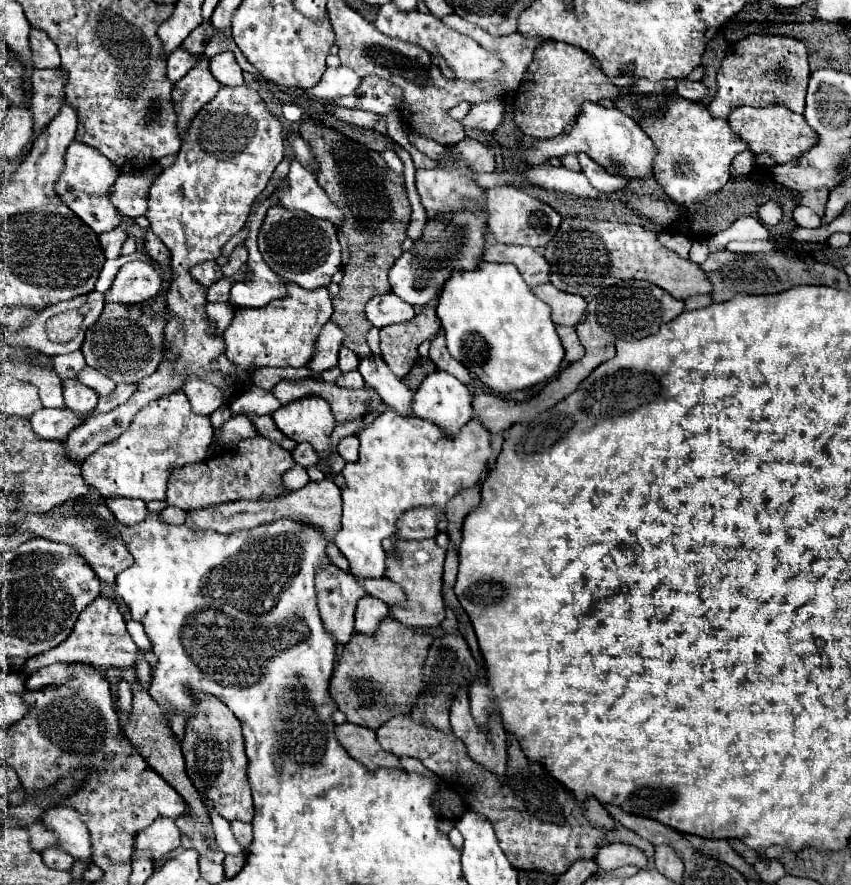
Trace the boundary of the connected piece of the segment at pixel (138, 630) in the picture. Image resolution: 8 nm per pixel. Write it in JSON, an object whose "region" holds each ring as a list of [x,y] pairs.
{"region":[[[126,621],[126,627],[128,627],[128,633],[132,635],[132,639],[134,639],[134,643],[142,649],[142,651],[146,651],[146,655],[150,655],[152,651],[150,651],[150,639],[146,637],[146,631],[144,631],[144,627],[138,623],[138,621]]]}

